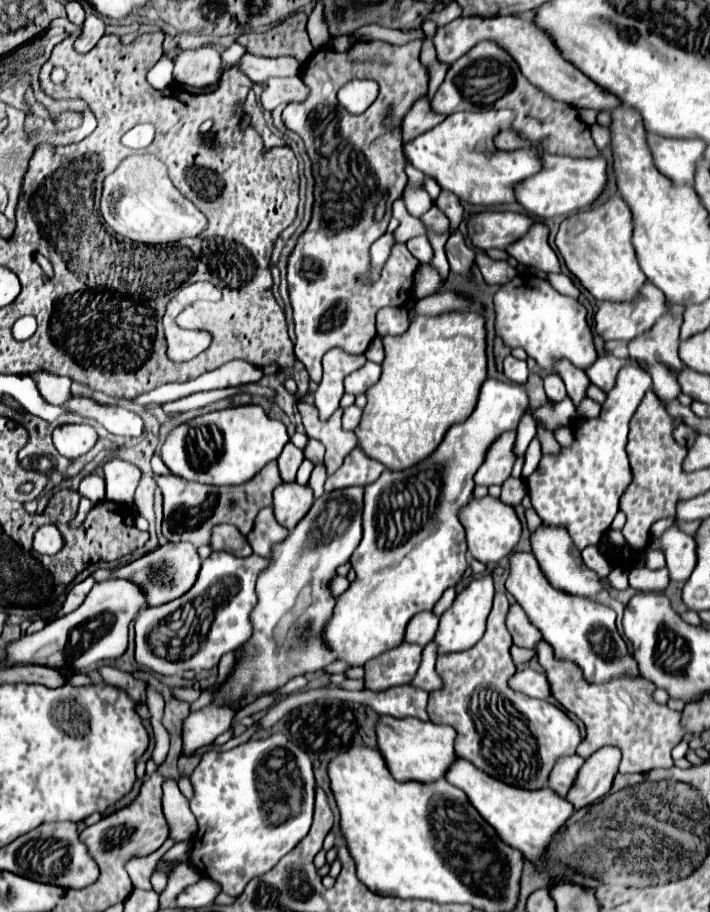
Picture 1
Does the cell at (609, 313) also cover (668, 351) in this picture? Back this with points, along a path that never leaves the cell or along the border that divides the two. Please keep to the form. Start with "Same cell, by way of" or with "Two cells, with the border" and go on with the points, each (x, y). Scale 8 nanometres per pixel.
Two cells, with the border (626, 343), (630, 343), (630, 340), (634, 340), (634, 338), (654, 328), (660, 321), (660, 318), (668, 314), (669, 308), (667, 303)

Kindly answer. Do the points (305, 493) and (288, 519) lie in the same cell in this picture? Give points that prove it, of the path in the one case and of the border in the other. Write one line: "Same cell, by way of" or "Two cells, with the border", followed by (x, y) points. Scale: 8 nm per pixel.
Same cell, by way of (297, 507)

